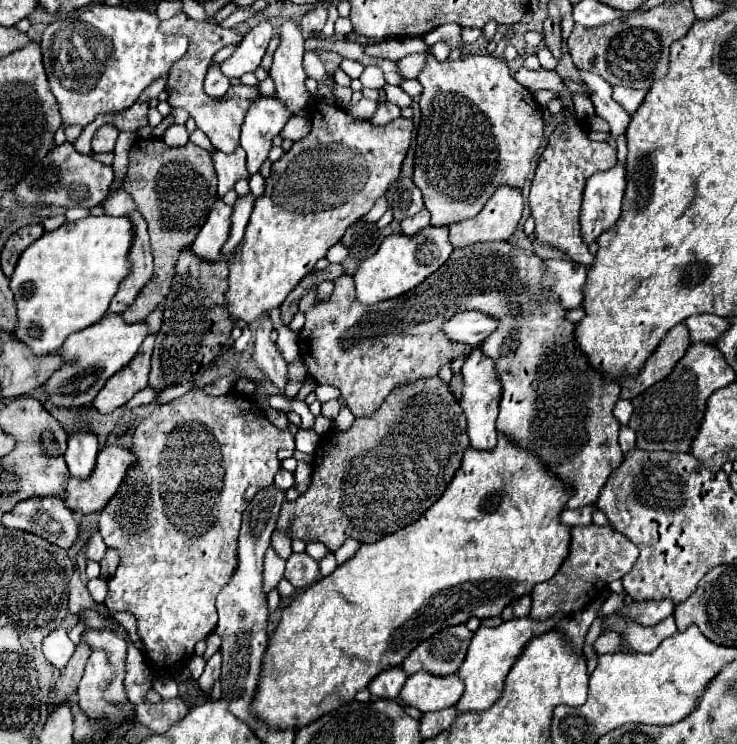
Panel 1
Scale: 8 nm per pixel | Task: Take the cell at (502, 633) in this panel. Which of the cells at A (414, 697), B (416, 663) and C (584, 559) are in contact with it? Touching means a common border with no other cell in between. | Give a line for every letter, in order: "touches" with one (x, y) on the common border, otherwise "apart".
A: touches (463, 689)
B: touches (466, 652)
C: touches (545, 619)

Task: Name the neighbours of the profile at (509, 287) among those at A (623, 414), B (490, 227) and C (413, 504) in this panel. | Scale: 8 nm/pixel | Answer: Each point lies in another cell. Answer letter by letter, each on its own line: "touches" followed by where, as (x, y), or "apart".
A: touches (613, 413)
B: touches (480, 242)
C: touches (392, 390)

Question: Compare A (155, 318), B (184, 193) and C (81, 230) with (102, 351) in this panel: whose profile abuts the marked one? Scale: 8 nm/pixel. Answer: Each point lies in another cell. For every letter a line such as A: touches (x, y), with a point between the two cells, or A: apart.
A: touches (148, 326)
B: touches (132, 321)
C: touches (81, 330)

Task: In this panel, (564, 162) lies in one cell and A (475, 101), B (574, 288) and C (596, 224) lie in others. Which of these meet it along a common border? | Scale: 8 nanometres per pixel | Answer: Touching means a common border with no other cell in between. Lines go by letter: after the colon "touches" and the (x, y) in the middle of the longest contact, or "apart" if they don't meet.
A: touches (522, 84)
B: touches (580, 263)
C: touches (582, 200)

